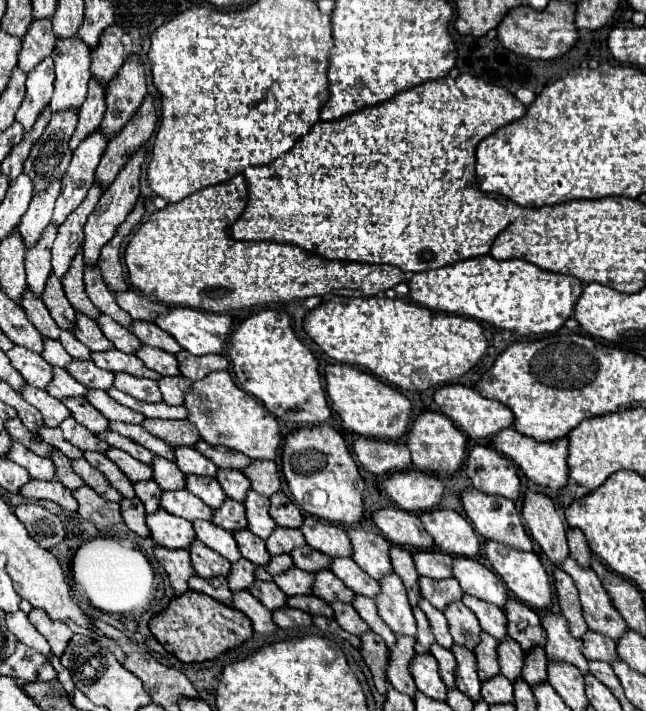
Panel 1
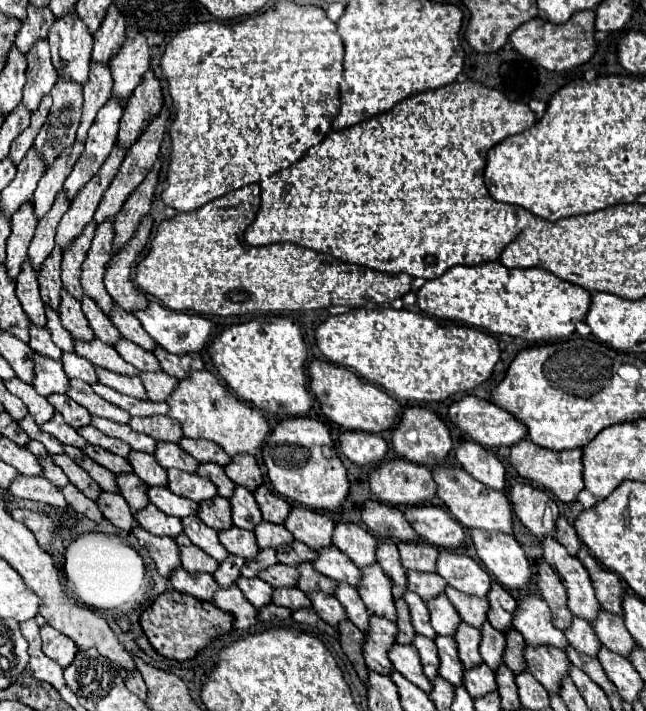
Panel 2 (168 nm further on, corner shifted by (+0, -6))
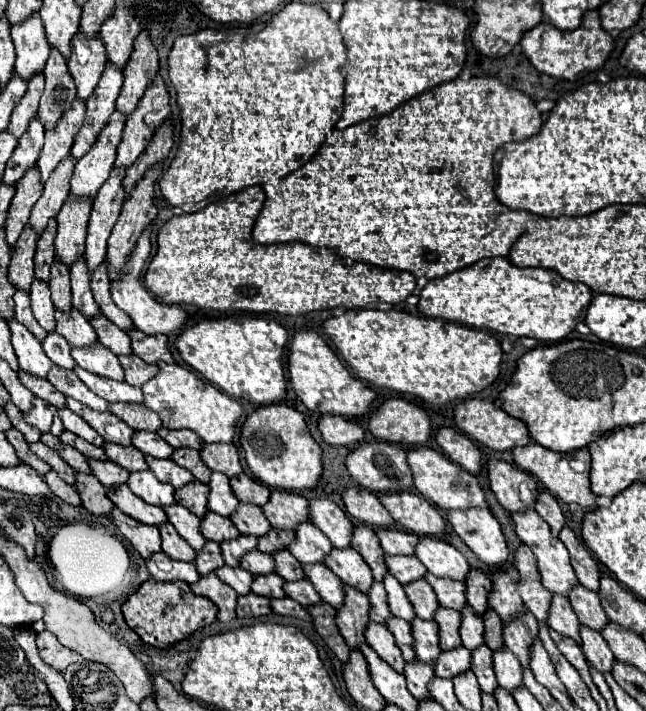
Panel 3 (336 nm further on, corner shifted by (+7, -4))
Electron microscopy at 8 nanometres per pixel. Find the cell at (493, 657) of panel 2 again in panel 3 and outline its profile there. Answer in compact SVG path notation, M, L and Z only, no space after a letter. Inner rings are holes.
M465 605L461 609L461 627L459 627L459 635L463 645L473 651L477 645L483 645L483 625L481 625L481 617L477 613L473 613L473 609L469 609L469 605Z

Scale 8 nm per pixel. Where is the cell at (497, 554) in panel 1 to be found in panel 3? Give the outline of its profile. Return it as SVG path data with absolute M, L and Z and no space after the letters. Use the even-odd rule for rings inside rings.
M475 507L467 511L447 511L447 521L483 563L501 567L507 561L509 549L505 537L501 533L499 521L489 509Z

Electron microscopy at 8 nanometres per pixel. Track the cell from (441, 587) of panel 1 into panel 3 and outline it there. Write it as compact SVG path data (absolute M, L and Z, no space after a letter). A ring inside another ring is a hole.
M387 555L385 563L387 563L387 571L403 585L415 579L423 579L427 571L425 565L421 565L421 561L417 561L415 555Z

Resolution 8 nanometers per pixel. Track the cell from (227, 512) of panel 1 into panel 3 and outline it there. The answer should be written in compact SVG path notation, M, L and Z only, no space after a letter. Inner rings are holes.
M191 481L189 485L175 489L175 501L185 505L197 517L203 517L207 511L207 505L205 505L207 495L209 495L209 487L201 481Z

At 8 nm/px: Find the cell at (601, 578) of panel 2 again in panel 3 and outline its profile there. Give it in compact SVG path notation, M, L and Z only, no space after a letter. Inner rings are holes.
M565 525L559 533L559 539L565 543L565 547L569 549L571 555L571 565L575 569L575 575L579 579L579 583L591 591L599 589L599 567L597 561L593 559L591 551L575 537L575 533Z

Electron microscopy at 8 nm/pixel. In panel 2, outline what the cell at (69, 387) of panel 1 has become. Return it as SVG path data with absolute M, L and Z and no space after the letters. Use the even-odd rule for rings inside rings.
M34 353L34 367L36 367L36 379L32 387L48 397L52 393L66 393L68 391L68 377L64 375L64 369L56 361L40 359L40 355Z

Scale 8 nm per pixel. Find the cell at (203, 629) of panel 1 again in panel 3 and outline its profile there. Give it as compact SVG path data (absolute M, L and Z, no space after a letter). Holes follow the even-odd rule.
M147 579L137 593L133 593L121 605L123 617L127 625L149 645L153 647L169 647L183 637L195 633L197 629L213 623L217 619L217 607L199 595L193 595L185 581L155 581Z

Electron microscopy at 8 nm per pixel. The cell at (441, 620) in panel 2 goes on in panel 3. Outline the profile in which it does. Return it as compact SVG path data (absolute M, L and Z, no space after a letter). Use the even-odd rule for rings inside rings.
M417 579L417 581L403 585L403 589L413 605L415 615L421 619L433 619L433 609L437 609L439 603L431 585L425 579Z

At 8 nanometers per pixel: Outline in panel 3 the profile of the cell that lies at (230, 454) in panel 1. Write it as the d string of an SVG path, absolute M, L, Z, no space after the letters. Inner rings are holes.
M159 427L157 433L171 445L171 447L191 447L191 449L201 449L203 447L203 441L201 437L197 437L197 433L189 431L189 429L165 429L165 427Z

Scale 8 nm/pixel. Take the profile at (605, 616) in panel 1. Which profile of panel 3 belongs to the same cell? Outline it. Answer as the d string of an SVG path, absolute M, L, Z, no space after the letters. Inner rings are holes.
M525 509L525 511L517 511L517 513L511 513L511 519L513 519L513 525L515 525L515 533L517 537L533 551L533 555L537 557L537 567L539 567L539 575L541 575L541 583L545 589L549 589L551 593L561 593L561 595L567 595L569 589L573 585L577 585L577 577L575 577L575 571L571 567L571 561L569 561L569 553L565 549L565 545L551 535L551 529L549 525L545 525L543 517L537 515L537 511L533 509Z

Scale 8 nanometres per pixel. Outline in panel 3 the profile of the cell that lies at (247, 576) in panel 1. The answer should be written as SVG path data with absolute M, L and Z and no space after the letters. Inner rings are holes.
M207 541L205 547L197 553L197 557L195 557L193 563L195 563L199 575L211 573L211 571L223 567L225 561L223 561L223 555L221 555L221 547L219 547L219 543L215 543L215 541Z

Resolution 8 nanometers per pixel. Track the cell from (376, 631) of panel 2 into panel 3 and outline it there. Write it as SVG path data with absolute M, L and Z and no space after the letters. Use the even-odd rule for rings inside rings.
M345 585L343 589L345 589L345 601L337 609L335 621L337 621L341 635L351 645L351 649L357 649L355 637L359 641L363 639L363 631L369 621L369 599L363 591L359 591L351 585Z

